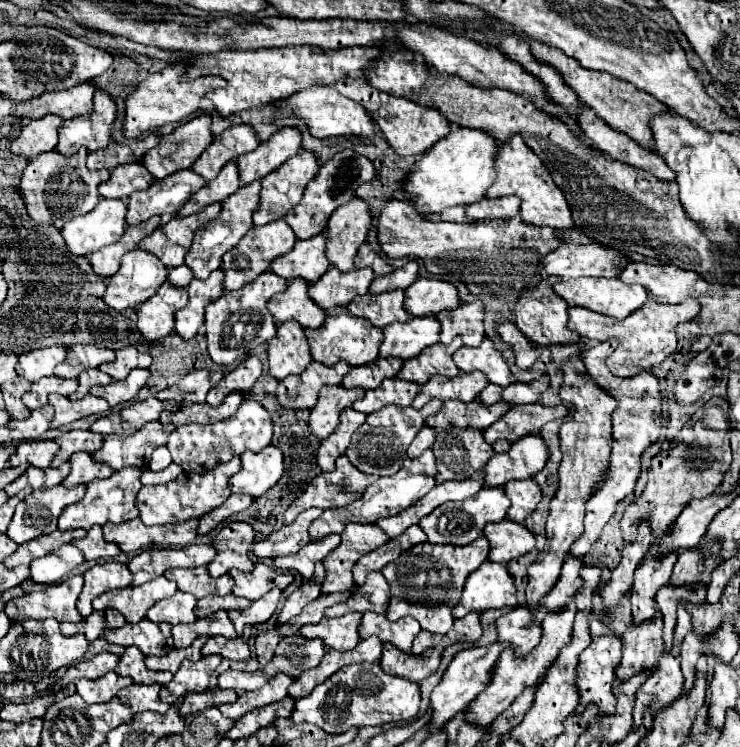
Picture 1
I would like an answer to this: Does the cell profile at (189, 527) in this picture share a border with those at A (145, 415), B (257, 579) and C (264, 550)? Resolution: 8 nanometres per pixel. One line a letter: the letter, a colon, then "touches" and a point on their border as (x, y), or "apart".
A: apart
B: apart
C: apart

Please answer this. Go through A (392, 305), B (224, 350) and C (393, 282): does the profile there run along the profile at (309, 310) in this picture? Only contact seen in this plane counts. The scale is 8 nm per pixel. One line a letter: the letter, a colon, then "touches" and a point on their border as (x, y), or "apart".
A: apart
B: touches (268, 301)
C: apart

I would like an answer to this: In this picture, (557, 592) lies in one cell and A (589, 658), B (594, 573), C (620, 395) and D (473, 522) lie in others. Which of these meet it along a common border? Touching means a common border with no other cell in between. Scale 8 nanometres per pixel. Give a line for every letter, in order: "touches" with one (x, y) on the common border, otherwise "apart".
A: apart
B: touches (581, 574)
C: touches (576, 555)
D: apart

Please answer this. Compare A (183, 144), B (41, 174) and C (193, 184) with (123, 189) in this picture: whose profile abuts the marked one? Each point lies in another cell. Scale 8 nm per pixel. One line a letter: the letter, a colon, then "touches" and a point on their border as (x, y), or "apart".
A: touches (146, 169)
B: touches (100, 185)
C: touches (140, 190)

